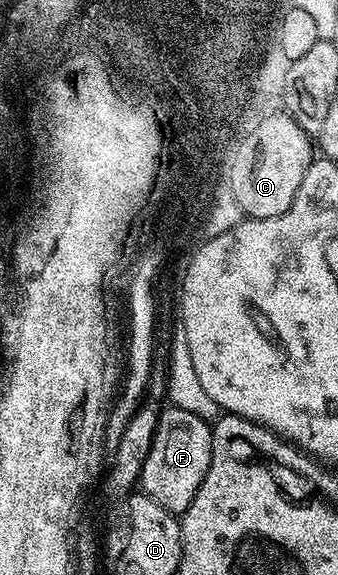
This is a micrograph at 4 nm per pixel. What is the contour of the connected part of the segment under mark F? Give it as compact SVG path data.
M173 406L163 407L151 449L144 462L141 491L160 506L164 506L164 510L175 514L186 512L188 506L192 506L192 498L196 498L196 490L200 490L200 482L204 482L204 474L208 474L211 450L212 428L207 420L196 414L188 414L188 410Z

